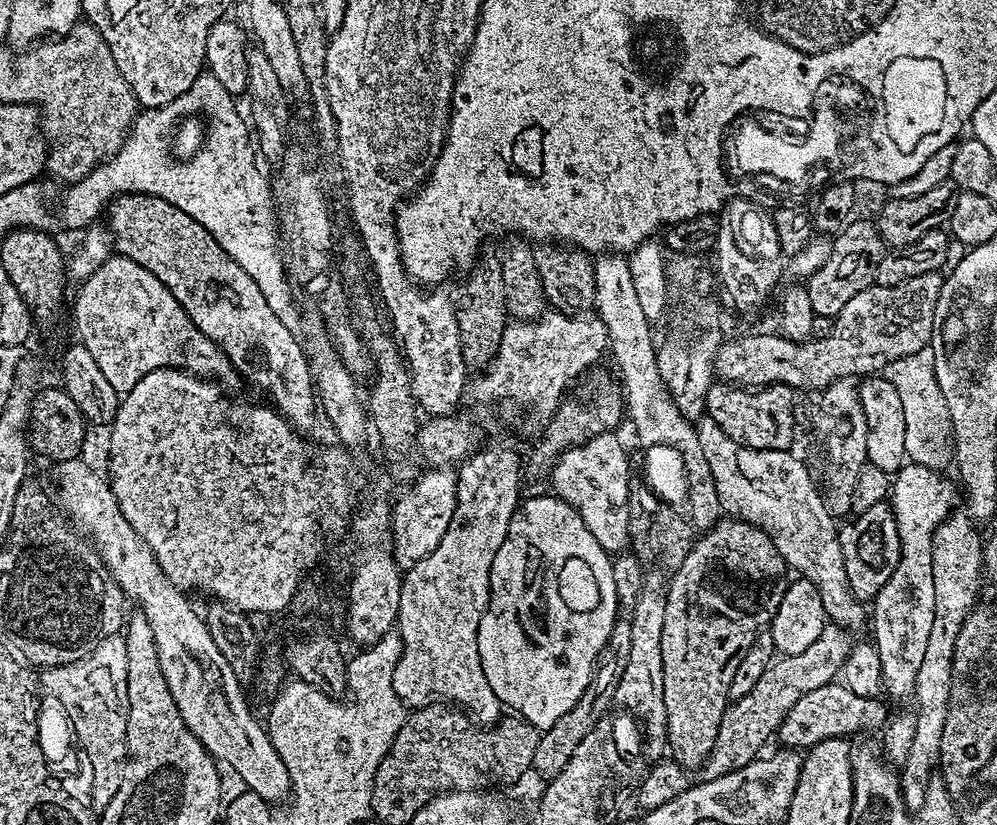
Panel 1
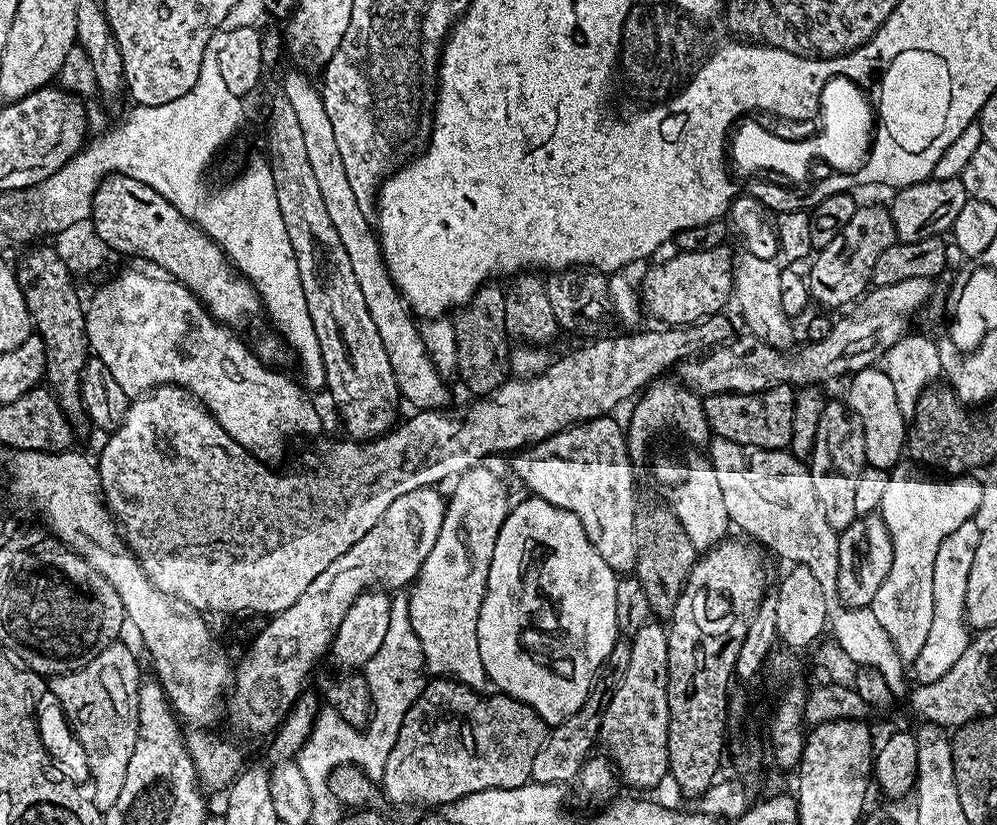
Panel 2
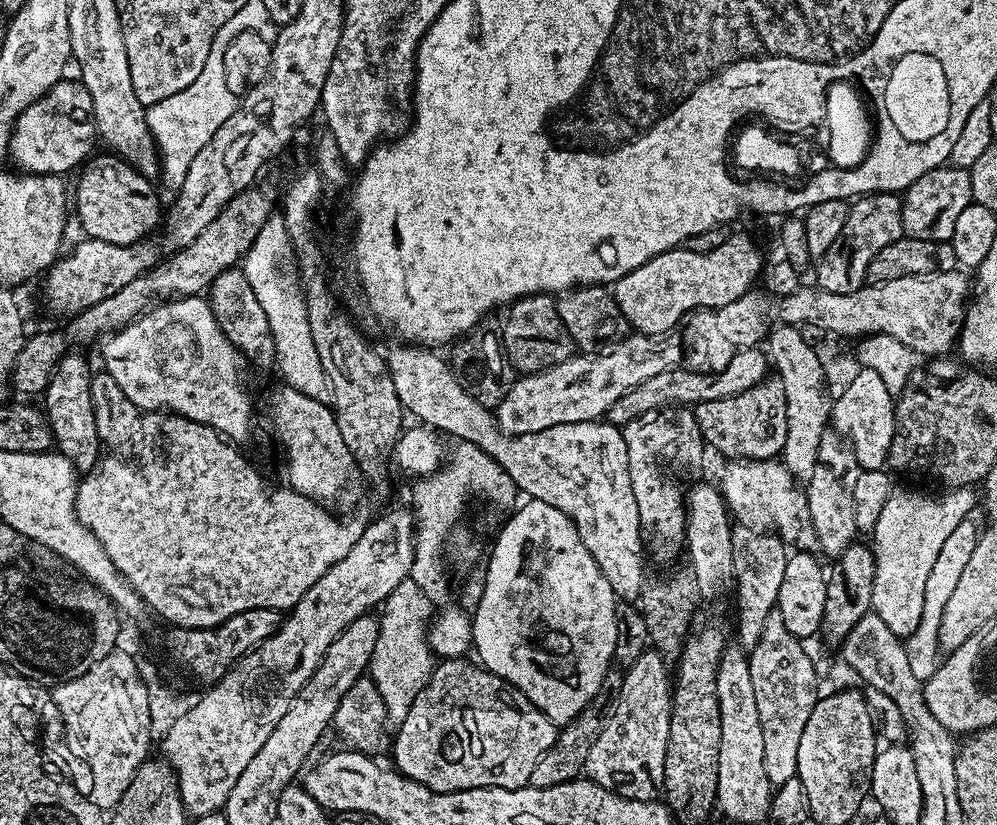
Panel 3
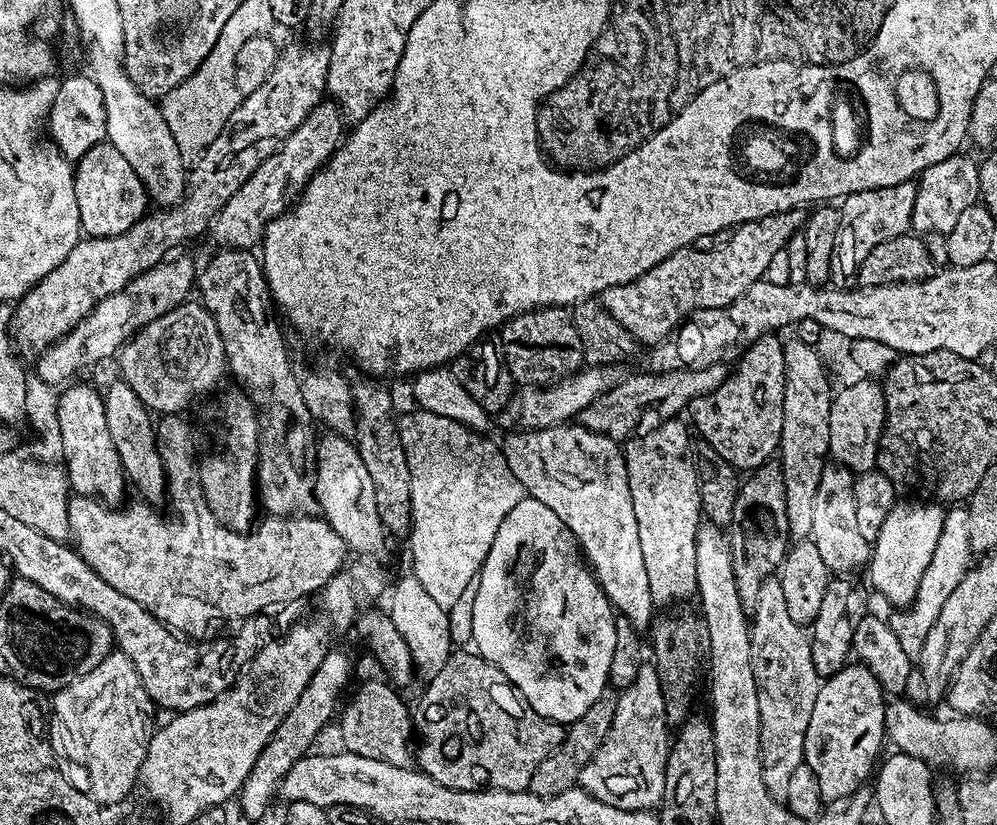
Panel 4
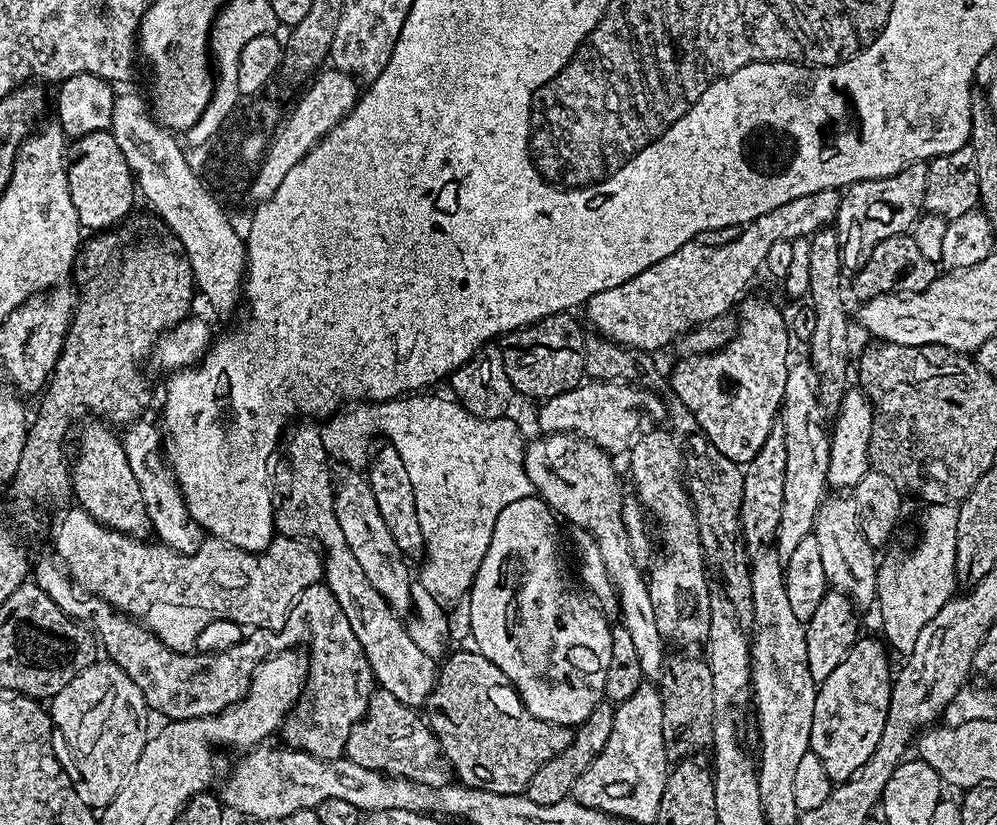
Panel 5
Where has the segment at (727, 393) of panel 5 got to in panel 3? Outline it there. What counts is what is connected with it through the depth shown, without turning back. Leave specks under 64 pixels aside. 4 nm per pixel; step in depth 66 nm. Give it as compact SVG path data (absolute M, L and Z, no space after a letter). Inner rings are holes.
M765 378L759 380L748 390L740 394L718 398L714 402L702 402L695 405L696 421L700 427L703 443L709 444L716 452L721 452L724 458L738 460L771 460L779 457L786 442L786 393L783 382L779 378Z

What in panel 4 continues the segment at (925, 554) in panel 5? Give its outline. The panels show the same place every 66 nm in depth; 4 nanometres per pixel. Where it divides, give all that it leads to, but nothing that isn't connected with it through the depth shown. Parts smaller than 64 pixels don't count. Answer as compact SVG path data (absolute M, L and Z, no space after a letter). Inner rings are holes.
M949 507L944 517L941 537L938 538L933 558L930 559L930 564L922 574L921 582L918 583L917 594L908 607L897 611L895 613L897 616L891 617L890 620L906 658L915 662L920 657L922 646L926 643L926 634L930 634L930 626L934 626L934 621L942 611L942 605L946 603L946 598L950 598L950 594L958 587L958 582L962 582L962 578L967 574L968 569L973 567L973 564L974 553L970 546L967 507Z

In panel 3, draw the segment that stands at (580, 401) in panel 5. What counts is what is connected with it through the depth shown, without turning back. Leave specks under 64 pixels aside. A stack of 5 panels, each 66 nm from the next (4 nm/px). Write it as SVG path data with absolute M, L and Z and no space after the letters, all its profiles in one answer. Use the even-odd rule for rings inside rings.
M759 347L747 348L738 354L722 370L717 372L694 373L681 366L670 366L662 370L662 374L654 374L642 386L634 386L622 398L618 398L606 413L607 419L617 426L623 426L632 420L639 420L661 408L672 405L695 406L702 402L714 402L718 398L726 398L748 390L759 380L765 379L770 372L770 363L767 355Z

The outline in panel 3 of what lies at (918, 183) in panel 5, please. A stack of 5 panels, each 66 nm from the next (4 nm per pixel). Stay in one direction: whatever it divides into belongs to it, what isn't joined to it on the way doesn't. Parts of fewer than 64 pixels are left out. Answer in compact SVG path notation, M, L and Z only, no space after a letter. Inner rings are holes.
M873 192L870 196L859 197L849 207L842 239L834 242L834 246L830 246L828 253L817 263L820 265L816 268L815 287L830 294L850 294L865 287L874 254L904 235L900 201L901 197L895 192Z

